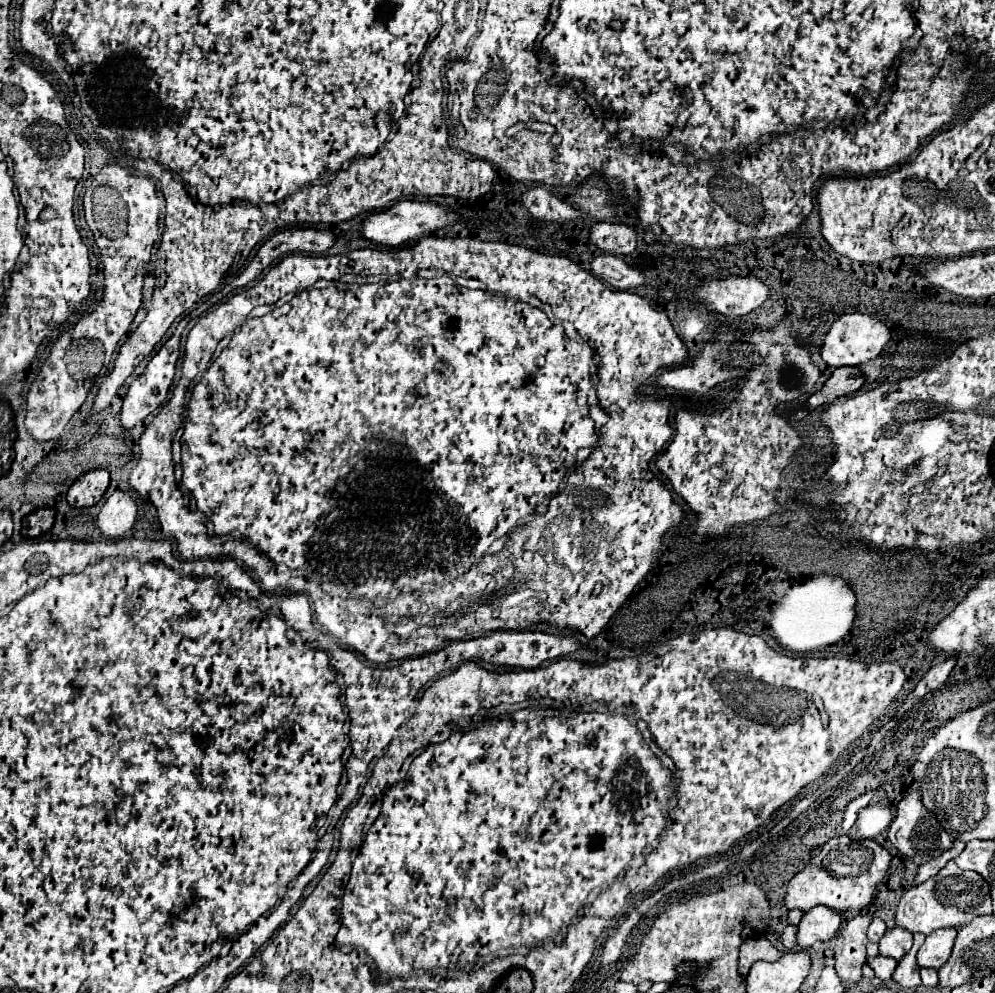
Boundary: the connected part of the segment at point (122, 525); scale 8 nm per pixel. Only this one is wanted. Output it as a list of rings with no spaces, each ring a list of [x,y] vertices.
[[[115,491],[107,497],[105,505],[99,511],[97,525],[105,537],[123,537],[135,523],[137,503],[125,491]]]

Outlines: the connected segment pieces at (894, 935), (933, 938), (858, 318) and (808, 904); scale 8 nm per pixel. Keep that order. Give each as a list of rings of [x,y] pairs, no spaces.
[[[893,927],[881,937],[879,953],[899,961],[911,949],[911,941],[913,941],[913,935],[909,931],[905,931],[901,927]]]
[[[941,929],[941,931],[933,931],[931,935],[927,935],[925,943],[921,945],[917,953],[917,963],[929,969],[943,967],[951,955],[955,935],[957,935],[955,929]]]
[[[865,313],[843,315],[831,325],[831,329],[825,337],[825,343],[821,347],[821,357],[829,367],[863,365],[869,359],[875,359],[883,351],[883,347],[889,343],[889,339],[891,339],[891,331],[883,321],[879,321],[871,315],[865,315]]]
[[[835,837],[831,841],[827,841],[821,851],[809,859],[805,863],[805,869],[799,871],[787,885],[785,891],[785,907],[787,909],[801,909],[801,911],[809,911],[817,905],[827,905],[829,909],[835,911],[847,911],[847,909],[865,909],[877,895],[877,883],[881,883],[885,879],[885,873],[889,869],[889,861],[891,855],[877,845],[875,841],[853,841],[849,837]]]

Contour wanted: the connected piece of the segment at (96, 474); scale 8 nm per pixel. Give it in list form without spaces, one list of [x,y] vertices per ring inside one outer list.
[[[105,469],[81,473],[69,487],[67,501],[71,507],[91,507],[103,497],[107,487],[109,487],[109,473]]]

